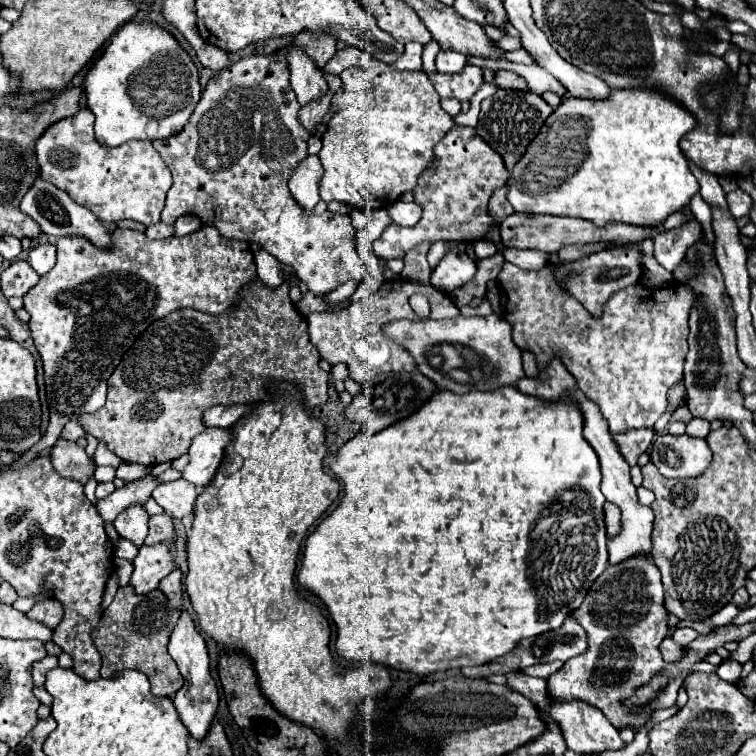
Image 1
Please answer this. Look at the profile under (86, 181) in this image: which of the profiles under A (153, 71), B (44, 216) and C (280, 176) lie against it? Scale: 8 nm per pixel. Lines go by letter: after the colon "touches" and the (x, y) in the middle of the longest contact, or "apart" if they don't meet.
A: touches (108, 145)
B: touches (74, 201)
C: touches (170, 174)

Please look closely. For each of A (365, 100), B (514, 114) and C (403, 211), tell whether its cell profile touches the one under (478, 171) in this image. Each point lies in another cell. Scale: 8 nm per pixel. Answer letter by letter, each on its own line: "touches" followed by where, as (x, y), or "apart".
A: touches (440, 139)
B: touches (492, 148)
C: touches (415, 222)

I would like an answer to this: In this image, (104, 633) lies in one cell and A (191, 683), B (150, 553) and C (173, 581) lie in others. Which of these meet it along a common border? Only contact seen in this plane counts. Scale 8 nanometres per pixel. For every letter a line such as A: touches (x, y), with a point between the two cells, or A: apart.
A: touches (171, 656)
B: touches (142, 593)
C: touches (166, 599)

